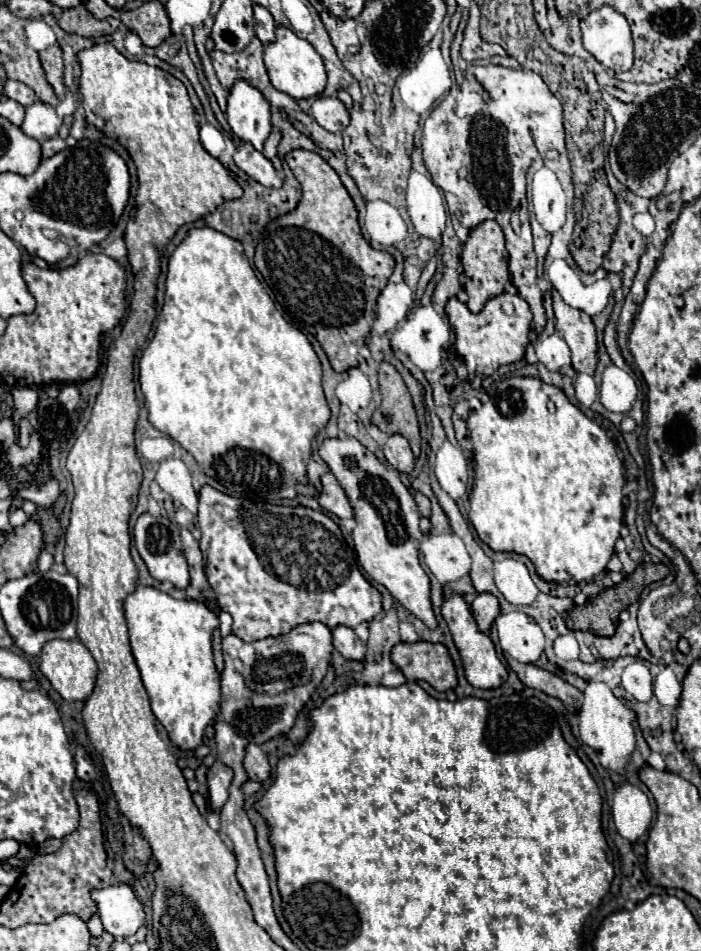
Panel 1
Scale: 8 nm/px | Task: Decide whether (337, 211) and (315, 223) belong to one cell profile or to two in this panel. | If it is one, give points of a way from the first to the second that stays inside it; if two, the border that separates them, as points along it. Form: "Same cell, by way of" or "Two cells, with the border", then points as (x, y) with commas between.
Same cell, by way of (323, 214)

